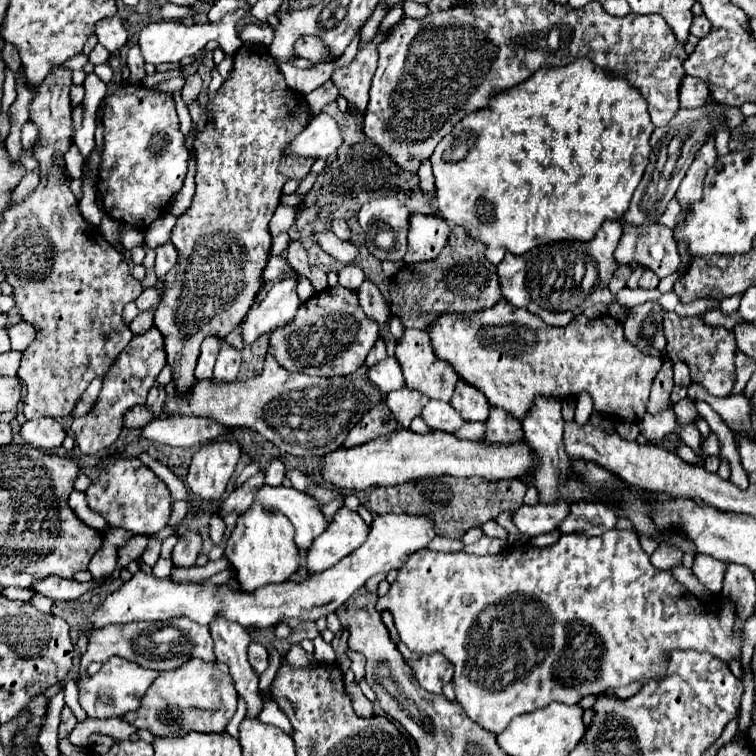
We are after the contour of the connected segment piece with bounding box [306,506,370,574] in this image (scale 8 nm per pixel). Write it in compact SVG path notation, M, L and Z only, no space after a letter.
M342 506L334 514L330 526L312 542L306 556L306 570L314 574L334 566L364 542L368 530L370 528L364 524L358 512Z

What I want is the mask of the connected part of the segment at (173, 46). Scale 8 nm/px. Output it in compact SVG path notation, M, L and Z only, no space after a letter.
M234 10L230 14L226 14L222 20L210 24L182 24L182 22L166 22L166 20L160 20L160 22L154 22L154 24L148 24L144 26L144 30L140 32L140 42L138 46L142 48L142 56L146 62L158 66L158 64L172 64L172 62L180 62L184 56L194 56L198 54L200 50L204 50L204 46L210 42L210 40L216 40L220 42L220 48L224 50L226 56L234 56L234 52L242 46L242 40L238 38L238 32L236 32L236 22L244 16L248 16L250 10Z

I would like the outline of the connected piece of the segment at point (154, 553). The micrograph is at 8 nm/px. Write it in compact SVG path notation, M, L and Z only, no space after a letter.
M150 538L148 548L146 548L146 552L142 554L142 560L152 568L152 566L158 562L158 558L160 558L160 542L154 540L154 538Z

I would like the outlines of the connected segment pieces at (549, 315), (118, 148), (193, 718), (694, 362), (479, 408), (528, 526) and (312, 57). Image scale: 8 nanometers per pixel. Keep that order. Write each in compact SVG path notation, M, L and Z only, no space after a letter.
M604 222L596 236L588 242L552 242L522 256L506 252L504 260L498 264L500 292L512 306L526 308L530 314L540 316L546 324L566 326L586 308L614 302L608 282L618 268L612 254L620 242L620 236L622 226L618 222Z
M134 84L116 88L104 102L104 150L96 186L110 218L146 230L164 214L170 198L180 192L188 170L188 150L184 148L174 98L168 92Z
M194 660L186 662L186 666L178 666L176 670L170 670L170 672L160 672L158 678L152 682L152 686L146 690L146 694L142 698L142 706L134 712L128 712L124 718L128 722L132 722L134 728L150 730L154 736L162 736L162 738L188 734L188 730L208 732L208 734L222 732L226 728L228 720L236 712L236 690L232 686L232 678L230 678L230 674L222 672L216 662L214 662L214 666L210 664L210 668L204 668L204 666L200 668L198 664L192 664L192 662Z
M664 310L664 336L668 340L666 352L672 362L686 362L690 368L692 382L706 388L712 396L728 396L736 374L734 374L734 356L736 356L736 340L734 332L726 328L714 328L704 324L702 316L678 316L674 312Z
M458 380L450 404L456 406L456 410L466 422L486 422L488 420L488 412L490 412L488 400L484 398L480 390L472 388L464 380Z
M562 500L550 502L550 504L536 504L536 506L520 506L518 512L514 512L514 524L520 532L528 536L538 536L552 532L560 526L560 522L570 514L570 506Z
M302 36L296 42L296 54L302 58L308 58L310 62L334 62L334 58L328 58L328 50L324 50L324 42L316 36Z

